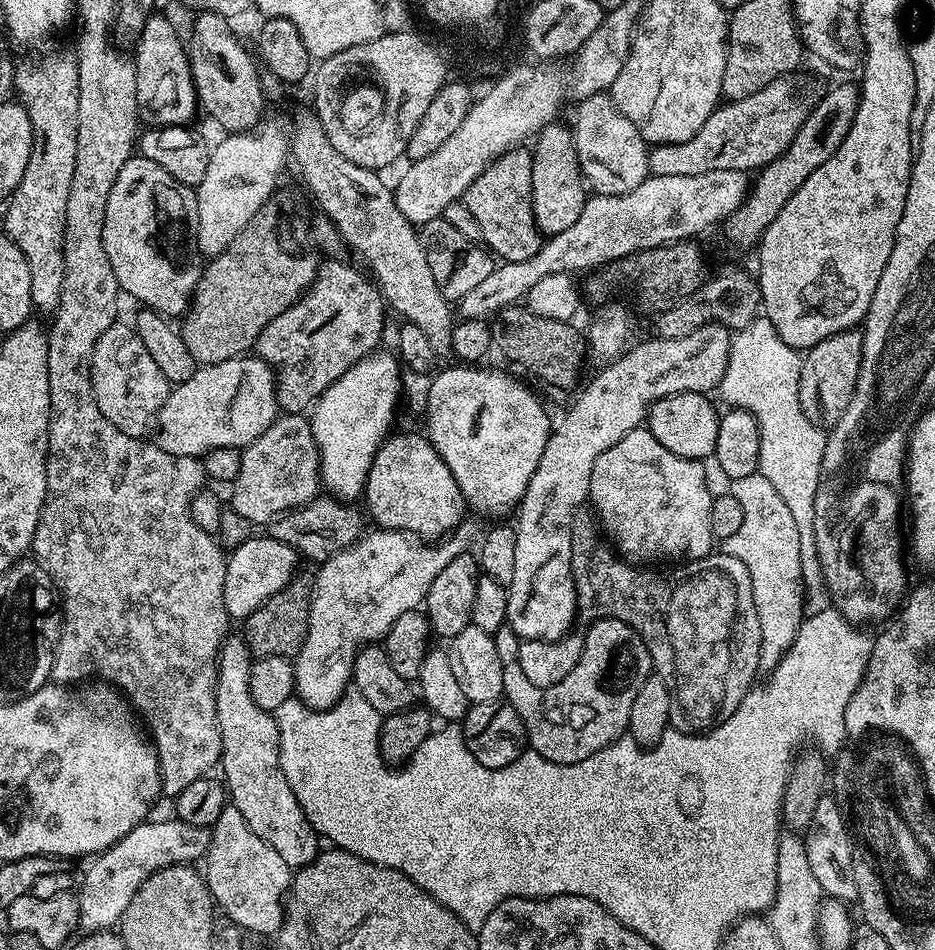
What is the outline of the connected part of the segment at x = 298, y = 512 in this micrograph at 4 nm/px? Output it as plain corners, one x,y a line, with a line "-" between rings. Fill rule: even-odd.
320,494
309,504
303,504
301,508
294,508
272,521
270,534
278,542
286,542
286,546
296,549
303,559
305,556
308,560
323,562
329,560
334,554
351,547
365,531
365,517
362,512
362,517
360,517
359,510
352,507
356,506
339,498
333,498
331,495

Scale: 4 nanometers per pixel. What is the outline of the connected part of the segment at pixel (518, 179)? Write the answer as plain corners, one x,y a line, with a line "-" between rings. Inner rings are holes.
527,147
502,154
469,186
462,200
482,228
482,241
501,261
526,262
542,243
532,209
532,154

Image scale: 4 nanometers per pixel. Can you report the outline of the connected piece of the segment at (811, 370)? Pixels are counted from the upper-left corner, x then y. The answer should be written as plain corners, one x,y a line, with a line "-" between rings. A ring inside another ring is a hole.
848,328
830,338
822,338
814,347
803,353
798,378
798,402
802,402
802,414
814,422
814,426
830,430
846,414
854,386
858,382
858,370
862,366
863,331

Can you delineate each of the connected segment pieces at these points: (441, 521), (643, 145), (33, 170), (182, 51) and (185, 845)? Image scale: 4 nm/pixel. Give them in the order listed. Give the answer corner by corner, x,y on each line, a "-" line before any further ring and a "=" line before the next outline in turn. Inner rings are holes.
379,450
368,471
368,481
362,493
362,500
368,503
367,515
369,517
372,515
380,528
407,532
425,542
439,541
461,527
463,520
460,519
463,518
464,512
466,513
464,495
458,490
458,482
454,482
454,474
450,474
446,462
442,462
440,456
432,456
432,452
424,456
424,460
432,460
436,468
428,468
428,464
420,464
420,456
408,456
408,460
412,460
412,464
400,464
400,456
392,456
392,452
=
596,92
583,97
576,108
576,124
571,125
574,146
587,187
602,196
626,194
634,190
650,174
648,154
650,145
638,134
634,122
614,106
611,95
=
71,55
56,56
53,60
48,60
45,64
24,64
15,69
14,72
14,92
18,97
19,103
24,105
26,114
30,114
32,123
32,149
30,150
30,162
26,162
26,174
22,174
22,182
12,192
10,199
7,201
8,209
4,212
3,231
14,242
18,242
18,250
26,254
26,262
30,262
30,298
32,299
33,309
37,313
48,312
55,313
60,295
62,294
62,274
64,273
64,231
66,230
66,201
70,199
70,181
74,178
74,158
78,150
78,66
=
153,14
141,26
135,40
136,97
141,121
153,128
187,125
196,108
198,112
198,101
188,61
188,49
182,36
180,40
175,26
164,14
=
175,818
140,824
126,838
99,853
84,872
84,881
79,881
80,928
85,933
112,930
119,925
130,898
158,870
175,864
192,864
208,851
209,829
190,826

